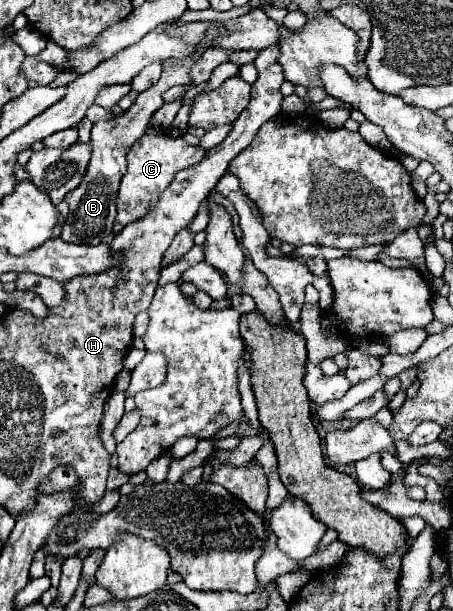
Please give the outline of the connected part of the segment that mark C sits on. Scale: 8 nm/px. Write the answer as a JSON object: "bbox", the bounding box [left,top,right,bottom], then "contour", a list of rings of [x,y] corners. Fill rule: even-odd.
{"bbox":[113,132,205,234],"contour":[[[165,132],[159,134],[143,134],[127,154],[127,172],[121,178],[121,188],[117,194],[117,218],[113,224],[113,234],[121,232],[129,222],[141,218],[141,214],[149,212],[149,206],[157,202],[161,192],[169,186],[175,174],[183,168],[195,166],[203,160],[205,152],[201,148],[189,146],[183,138],[173,138]]]}

